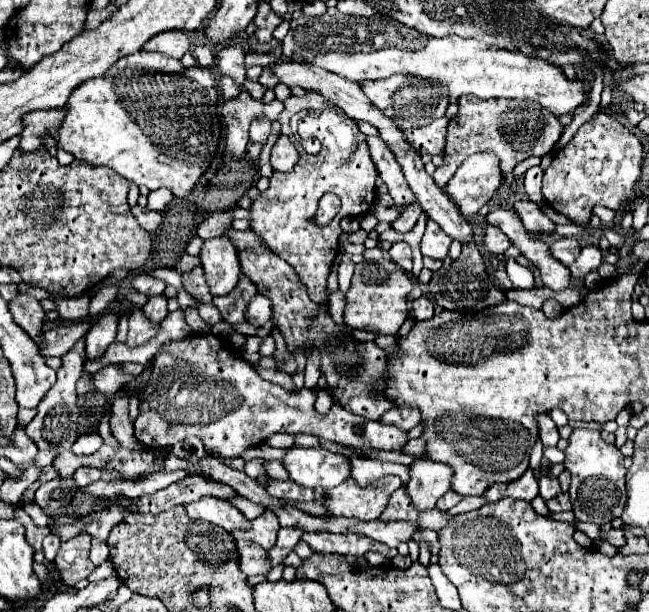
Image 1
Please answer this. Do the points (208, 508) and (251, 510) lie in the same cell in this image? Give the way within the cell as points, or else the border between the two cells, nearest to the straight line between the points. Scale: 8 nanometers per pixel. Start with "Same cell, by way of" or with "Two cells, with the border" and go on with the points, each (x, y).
Two cells, with the border (233, 501), (234, 506), (250, 520)

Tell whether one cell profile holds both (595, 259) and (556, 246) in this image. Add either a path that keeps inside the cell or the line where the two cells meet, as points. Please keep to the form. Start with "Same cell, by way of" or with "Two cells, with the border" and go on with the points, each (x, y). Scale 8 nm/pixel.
Two cells, with the border (568, 266), (571, 266), (575, 262), (575, 259), (579, 257), (583, 243)

